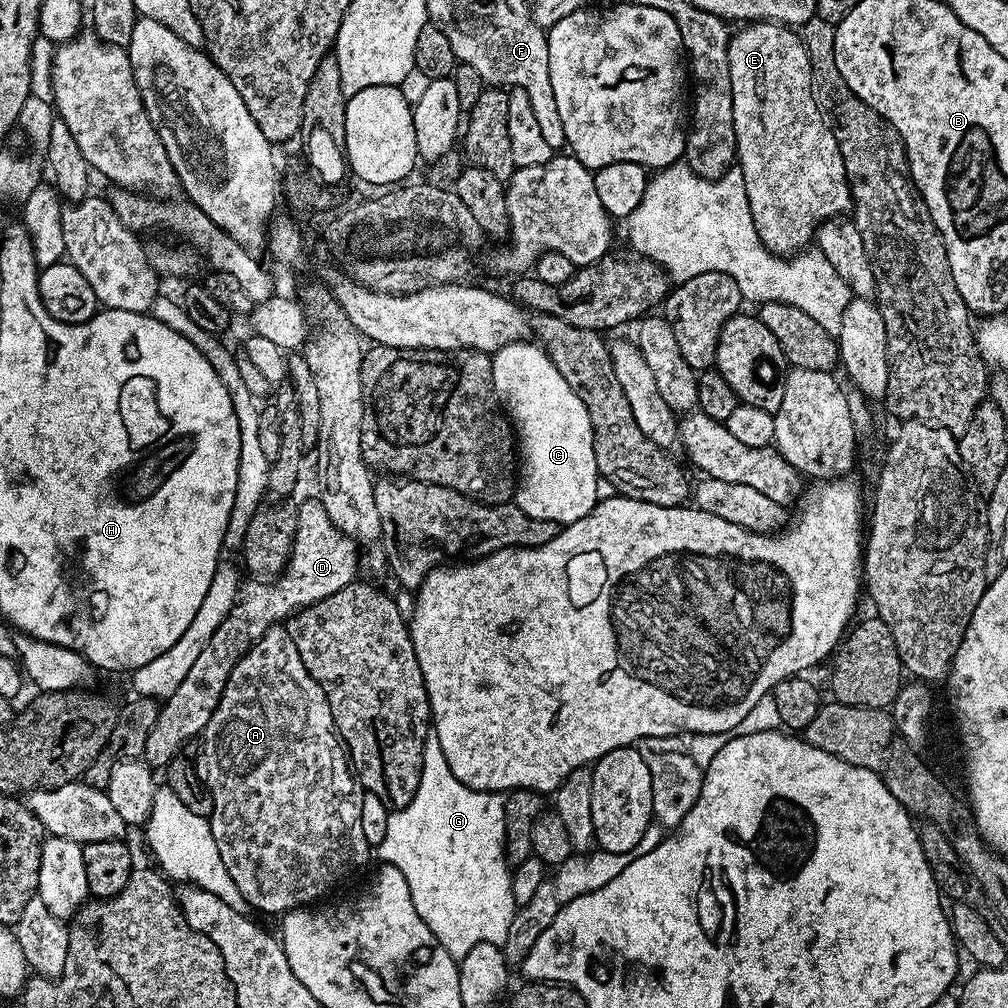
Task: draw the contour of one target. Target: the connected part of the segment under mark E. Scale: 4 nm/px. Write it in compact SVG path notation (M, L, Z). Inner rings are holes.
M748 22L741 28L744 29L737 36L735 33L728 41L728 65L730 66L730 90L732 91L732 105L734 106L734 134L736 135L738 167L746 186L746 198L750 198L750 214L754 218L754 226L758 230L758 238L771 252L792 254L797 250L803 249L813 239L816 229L825 220L839 217L851 209L852 191L848 185L846 166L842 162L842 154L838 150L838 142L834 138L832 129L812 93L810 58L808 57L808 51L804 45L801 33L793 30L791 27L771 22Z

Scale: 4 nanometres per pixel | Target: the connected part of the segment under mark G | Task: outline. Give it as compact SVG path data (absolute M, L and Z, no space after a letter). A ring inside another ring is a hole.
M424 744L424 747L428 750L428 768L422 766L418 790L405 808L389 811L386 838L382 838L382 842L375 845L374 852L375 855L377 852L381 856L379 859L383 863L402 870L402 878L406 878L406 886L410 886L410 898L414 898L414 910L418 910L422 922L426 922L426 926L430 926L434 938L438 938L438 942L442 942L442 946L446 946L450 955L461 958L469 954L470 950L473 950L474 946L478 946L479 943L494 943L502 946L506 942L506 934L510 934L510 922L516 916L517 907L512 893L512 873L504 855L504 796L498 792L475 792L473 788L468 788L466 785L460 788L462 782L456 784L458 778L454 778L454 774L448 776L450 766L444 768L446 754L440 756L442 746L436 748L436 744Z

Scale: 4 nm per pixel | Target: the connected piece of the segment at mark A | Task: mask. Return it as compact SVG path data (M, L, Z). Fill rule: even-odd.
M277 626L266 630L262 638L258 638L252 649L240 659L238 666L230 674L230 682L226 682L226 690L222 690L222 698L218 702L218 710L210 718L202 733L204 740L204 764L202 760L202 776L212 793L212 815L210 817L214 838L218 851L230 877L238 889L245 895L246 902L260 912L277 912L283 914L296 908L315 905L339 880L344 880L355 868L360 868L370 856L370 846L366 842L366 834L362 834L362 798L364 789L356 779L350 757L336 730L334 714L330 714L330 702L326 702L326 694L314 678L302 666L302 658L298 654L298 646L290 638L287 627Z

